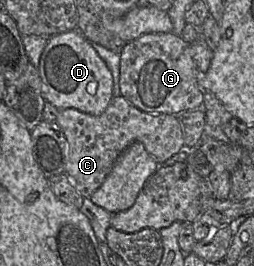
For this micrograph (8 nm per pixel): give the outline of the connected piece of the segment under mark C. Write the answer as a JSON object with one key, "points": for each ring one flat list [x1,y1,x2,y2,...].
{"points":[[113,96,105,111,98,116,74,108,58,110,56,123,66,138,65,174,71,179,75,189,83,198,89,198,102,185,119,155,135,141,141,142,159,165,185,148,182,128,176,115,151,114,141,111,122,96]]}

